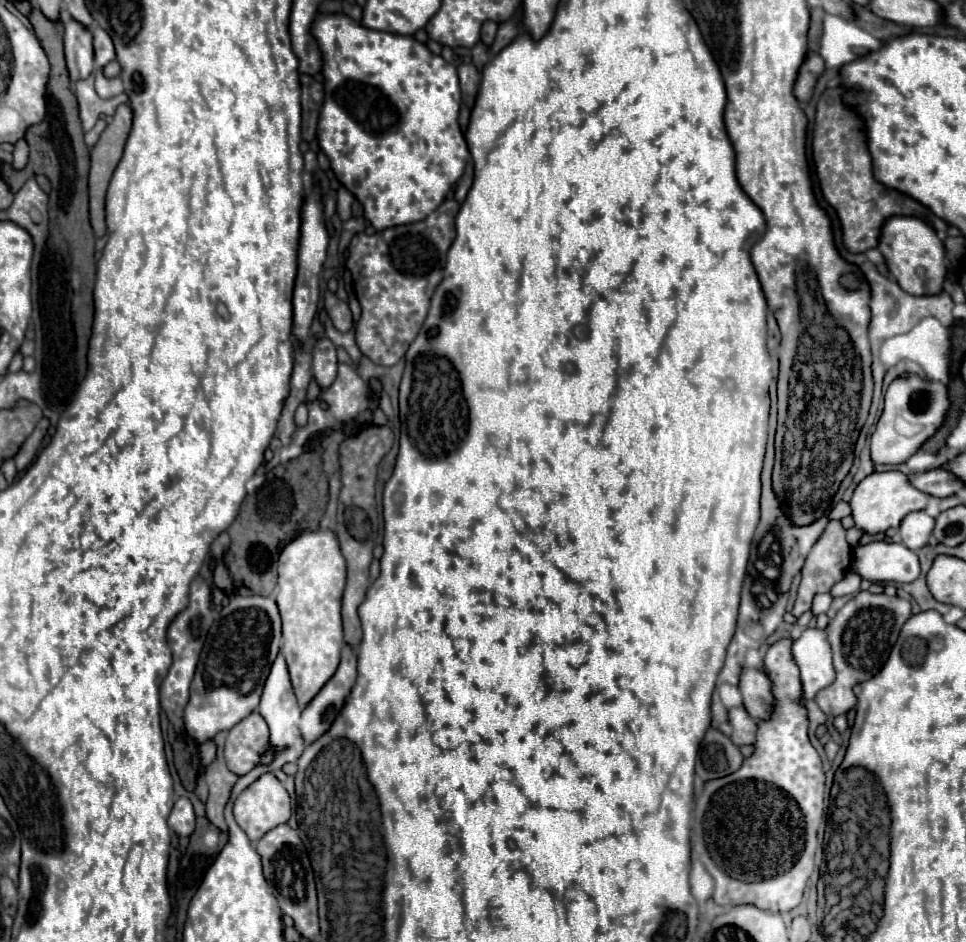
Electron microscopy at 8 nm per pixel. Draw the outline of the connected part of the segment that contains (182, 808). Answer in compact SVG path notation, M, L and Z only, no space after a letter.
M179 798L169 814L169 826L179 836L189 836L195 830L195 812L189 798Z

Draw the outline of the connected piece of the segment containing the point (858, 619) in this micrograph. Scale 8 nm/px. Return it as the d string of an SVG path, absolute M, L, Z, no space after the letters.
M861 590L855 598L851 598L837 616L829 622L829 644L833 648L833 668L837 672L835 682L821 690L817 694L817 704L827 716L839 716L851 710L857 702L853 694L853 684L865 682L871 676L875 676L885 660L889 658L889 652L899 636L901 626L911 616L911 604L899 596L887 596L887 594L871 594Z

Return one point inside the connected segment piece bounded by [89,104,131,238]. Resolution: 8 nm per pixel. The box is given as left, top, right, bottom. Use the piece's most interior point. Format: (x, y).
(106, 154)

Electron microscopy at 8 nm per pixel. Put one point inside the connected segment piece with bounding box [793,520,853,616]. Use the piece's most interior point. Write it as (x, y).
(817, 575)

